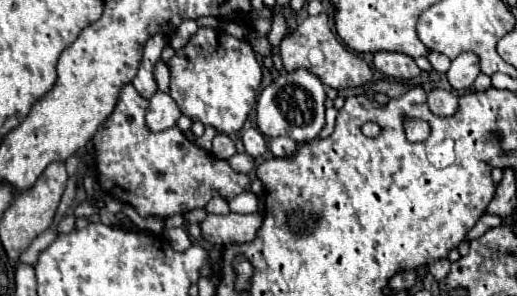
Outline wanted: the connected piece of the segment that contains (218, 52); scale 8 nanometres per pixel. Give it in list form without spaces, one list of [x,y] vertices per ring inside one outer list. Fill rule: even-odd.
[[[200,27],[190,41],[168,61],[170,97],[182,115],[202,125],[212,125],[218,133],[240,131],[256,103],[256,91],[262,83],[262,67],[248,41],[228,35],[224,29]]]

